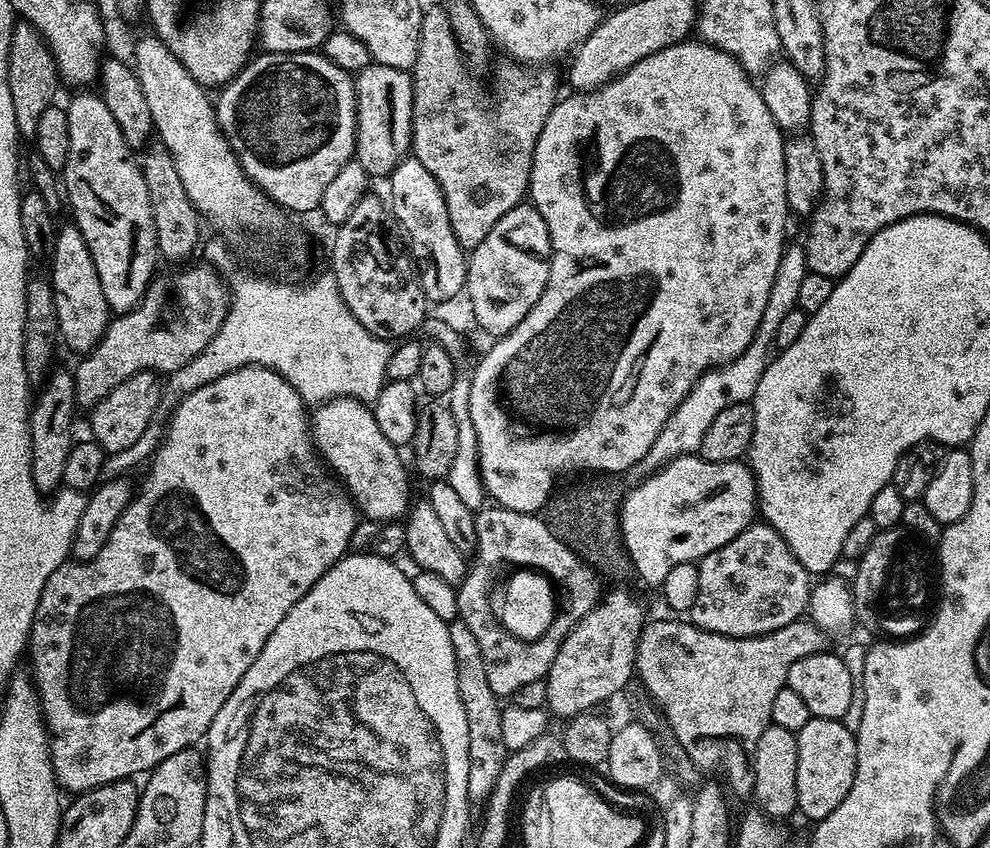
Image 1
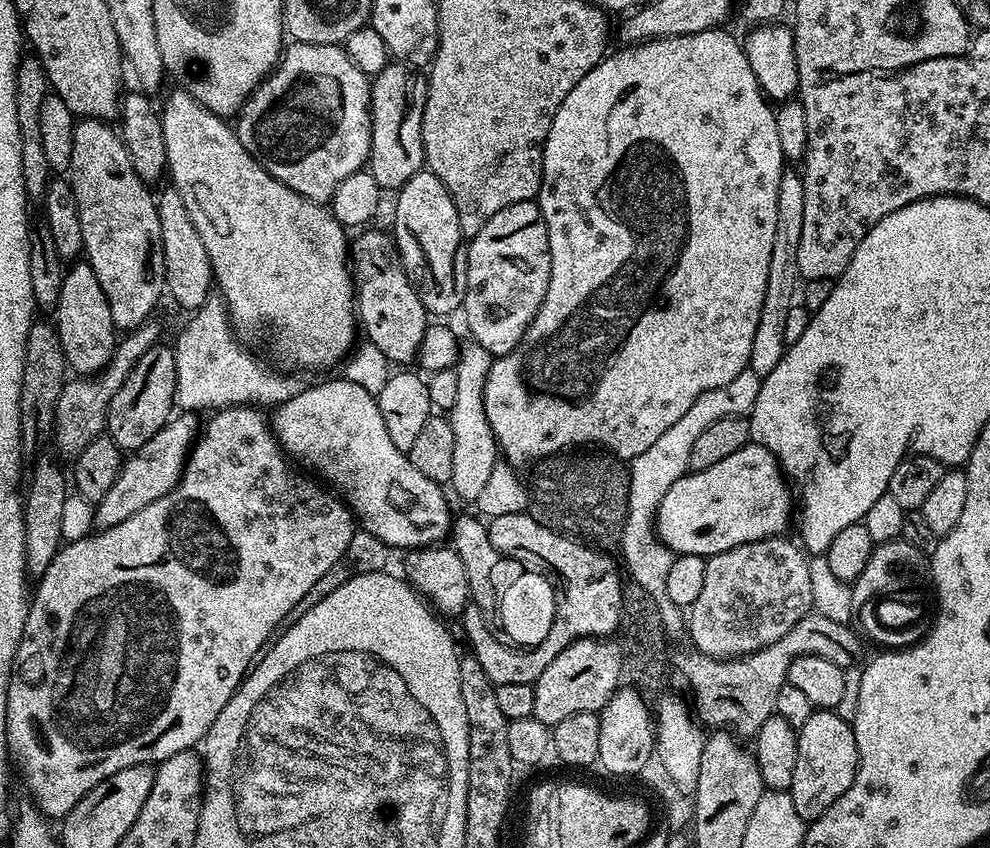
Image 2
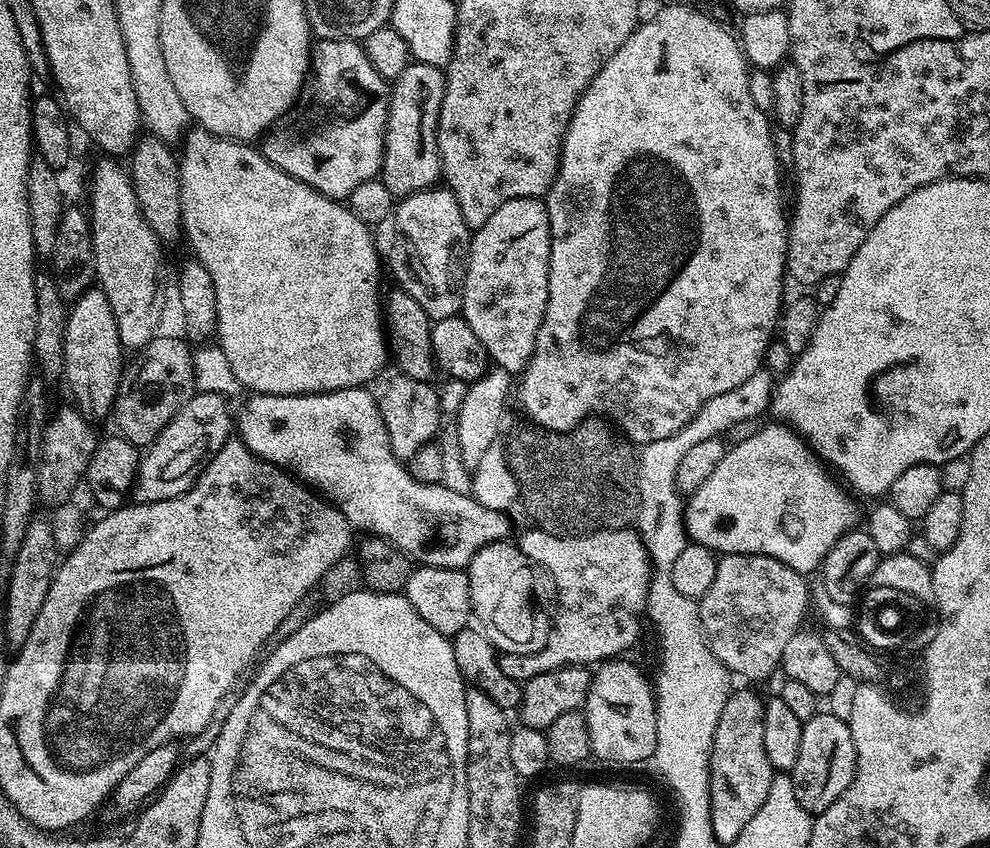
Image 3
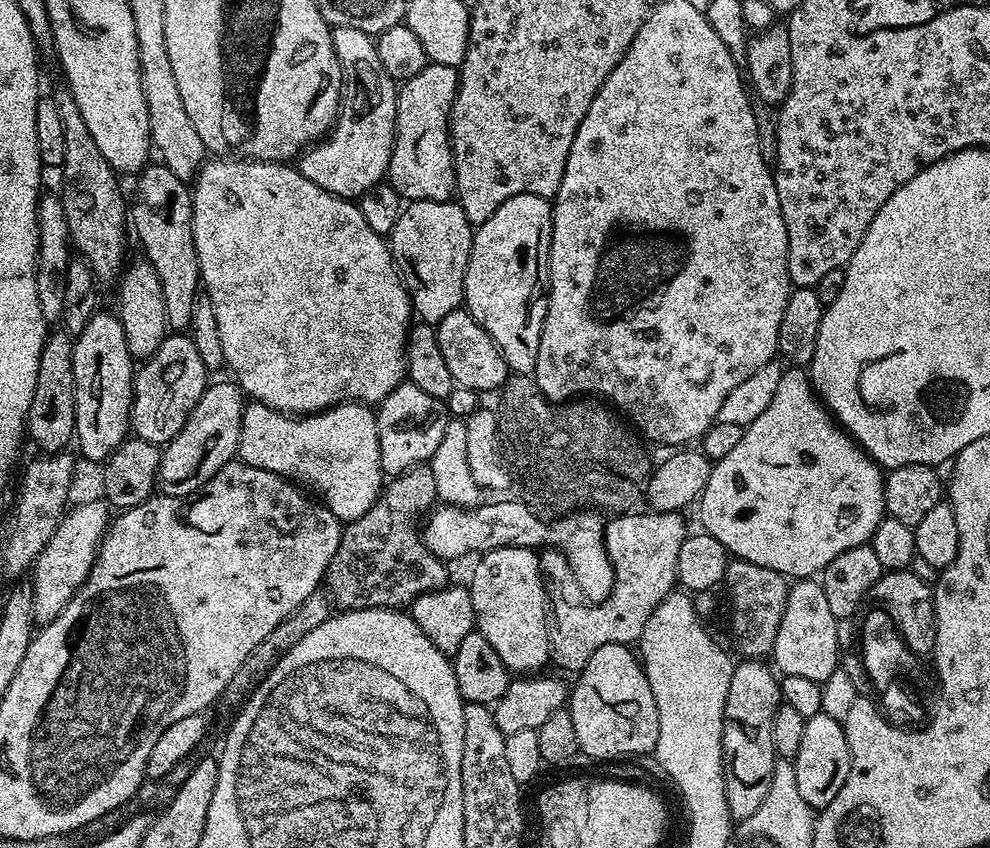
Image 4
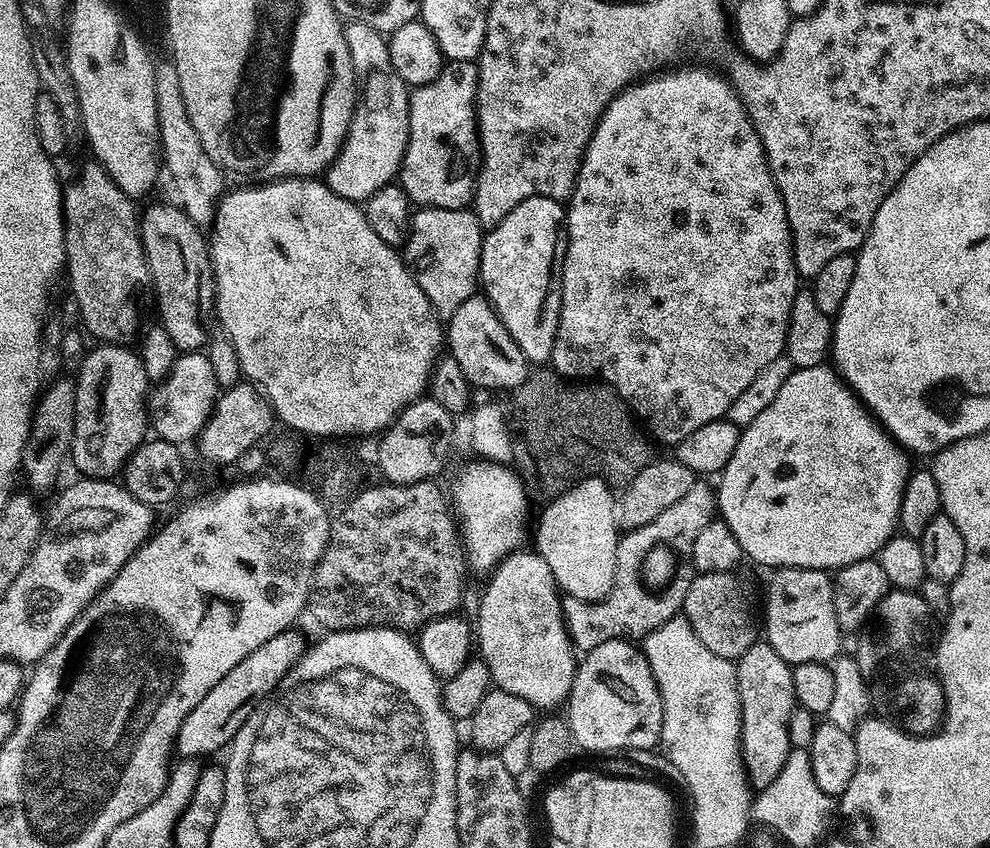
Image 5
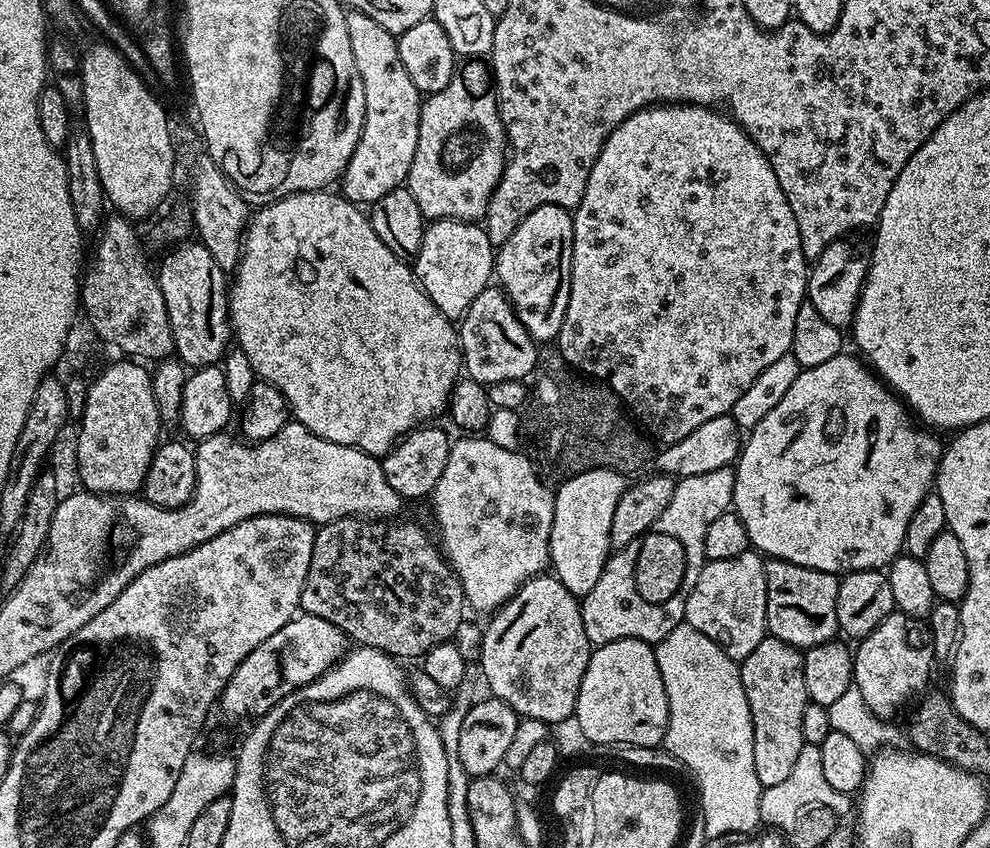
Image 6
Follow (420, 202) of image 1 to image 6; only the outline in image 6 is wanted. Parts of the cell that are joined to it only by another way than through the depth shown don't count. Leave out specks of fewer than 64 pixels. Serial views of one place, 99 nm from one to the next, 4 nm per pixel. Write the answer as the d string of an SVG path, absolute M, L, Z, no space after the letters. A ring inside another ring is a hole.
M434 220L425 227L424 237L422 238L422 246L418 250L418 254L414 258L414 275L416 283L424 289L425 294L434 302L434 306L438 306L438 310L449 320L456 322L463 317L464 311L468 309L474 302L474 298L478 298L478 294L482 294L482 290L489 287L490 281L494 276L494 245L490 242L488 233L484 231L479 223L469 222L466 220Z

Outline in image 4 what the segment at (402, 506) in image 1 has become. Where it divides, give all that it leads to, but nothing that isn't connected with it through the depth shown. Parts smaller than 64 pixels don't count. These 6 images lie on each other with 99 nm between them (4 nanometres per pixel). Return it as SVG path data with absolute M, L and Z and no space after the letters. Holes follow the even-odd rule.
M359 402L335 404L324 412L313 412L307 416L285 414L265 404L245 403L242 434L238 438L238 456L245 464L270 470L295 482L342 522L362 518L362 514L374 506L382 491L376 412L369 405ZM504 498L493 499L496 500L493 504L480 502L475 507L456 507L443 503L433 507L422 524L424 545L445 562L453 562L459 556L468 556L471 552L493 552L495 548L540 550L547 546L568 559L575 587L587 603L593 606L601 604L612 593L616 575L604 545L606 520L599 511L581 510L561 520L546 521L539 520L519 499L500 499Z

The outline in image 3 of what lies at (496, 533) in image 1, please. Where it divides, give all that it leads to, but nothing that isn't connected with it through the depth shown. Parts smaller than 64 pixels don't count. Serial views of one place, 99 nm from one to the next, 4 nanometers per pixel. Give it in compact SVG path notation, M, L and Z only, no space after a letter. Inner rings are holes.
M528 526L518 539L518 547L523 556L534 560L536 556L538 563L548 563L548 572L556 587L556 617L537 652L513 650L500 656L506 678L523 682L567 664L596 666L623 657L627 648L635 646L653 574L652 562L639 532L631 527L603 528L585 536L555 536Z

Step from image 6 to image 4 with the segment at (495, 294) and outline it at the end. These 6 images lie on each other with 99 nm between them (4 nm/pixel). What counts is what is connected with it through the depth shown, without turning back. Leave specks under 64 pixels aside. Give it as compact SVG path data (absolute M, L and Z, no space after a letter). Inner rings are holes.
M458 307L446 318L442 318L440 324L435 325L438 338L438 350L442 350L442 358L446 361L446 367L455 378L457 384L474 390L477 394L484 392L495 393L503 388L510 375L506 362L490 334L478 326L478 322L463 307Z

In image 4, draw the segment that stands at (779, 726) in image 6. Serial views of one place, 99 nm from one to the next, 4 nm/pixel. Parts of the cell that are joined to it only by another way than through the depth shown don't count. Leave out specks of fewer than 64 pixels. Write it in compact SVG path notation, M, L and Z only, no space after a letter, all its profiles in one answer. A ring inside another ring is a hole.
M744 658L733 667L724 711L724 789L733 821L743 822L762 806L776 769L774 714L780 709L780 680L763 659Z

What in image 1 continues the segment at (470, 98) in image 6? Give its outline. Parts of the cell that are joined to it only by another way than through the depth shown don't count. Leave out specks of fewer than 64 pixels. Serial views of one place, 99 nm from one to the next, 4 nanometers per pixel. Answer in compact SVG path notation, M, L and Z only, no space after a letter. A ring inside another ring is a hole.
M370 63L355 73L356 86L356 154L354 159L369 178L387 178L409 155L412 147L414 90L411 71L394 66Z

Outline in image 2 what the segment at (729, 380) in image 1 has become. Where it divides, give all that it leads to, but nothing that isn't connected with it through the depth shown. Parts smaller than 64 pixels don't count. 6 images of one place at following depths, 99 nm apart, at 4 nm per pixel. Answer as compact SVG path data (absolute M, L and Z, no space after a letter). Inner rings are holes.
M746 370L742 374L738 374L738 378L734 378L734 382L726 382L726 386L718 386L718 390L706 390L706 394L698 397L694 406L690 406L690 410L686 410L686 414L682 414L682 418L678 418L678 422L674 422L674 426L670 426L670 430L666 430L666 434L660 435L647 450L642 450L642 454L638 454L630 461L628 470L630 498L628 499L626 522L620 535L618 552L624 555L622 564L627 575L628 572L632 575L629 576L631 583L642 586L648 593L656 597L656 605L662 614L665 633L673 634L672 632L680 631L683 633L686 628L686 616L678 605L670 602L670 598L664 592L666 590L666 573L670 570L670 562L674 554L656 534L654 525L658 506L662 502L662 498L666 498L666 490L670 490L670 486L674 486L674 482L678 482L678 478L682 478L689 471L690 450L696 439L712 423L718 422L718 418L747 417L751 413L754 402L758 398L761 379L758 374Z

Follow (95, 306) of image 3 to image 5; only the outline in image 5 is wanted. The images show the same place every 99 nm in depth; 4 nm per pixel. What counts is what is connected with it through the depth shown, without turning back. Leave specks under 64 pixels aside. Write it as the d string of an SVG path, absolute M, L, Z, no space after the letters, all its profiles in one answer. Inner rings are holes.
M100 342L89 347L84 354L76 381L76 417L74 418L74 438L70 453L71 467L76 467L84 478L112 478L123 469L138 445L144 443L150 432L148 422L148 401L150 381L142 366L139 355L123 343Z

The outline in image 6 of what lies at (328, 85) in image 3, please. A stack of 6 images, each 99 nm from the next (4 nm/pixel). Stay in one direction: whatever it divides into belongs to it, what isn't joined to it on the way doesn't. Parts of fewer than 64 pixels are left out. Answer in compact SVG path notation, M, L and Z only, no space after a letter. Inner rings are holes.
M355 10L345 11L344 17L350 50L354 50L354 62L366 94L366 114L358 146L338 181L338 188L350 203L371 206L408 179L414 150L418 150L422 93L410 82L410 74L406 74L398 54L397 37L386 26L378 26L374 18L366 18L366 14Z

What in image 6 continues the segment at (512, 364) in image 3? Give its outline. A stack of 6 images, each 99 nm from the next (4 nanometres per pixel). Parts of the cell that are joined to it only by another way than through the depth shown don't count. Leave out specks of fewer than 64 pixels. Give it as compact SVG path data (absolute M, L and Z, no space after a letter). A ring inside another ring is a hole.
M538 206L518 222L514 234L499 245L494 256L495 279L508 295L522 326L537 342L555 341L566 318L574 246L572 218L573 213L562 206Z

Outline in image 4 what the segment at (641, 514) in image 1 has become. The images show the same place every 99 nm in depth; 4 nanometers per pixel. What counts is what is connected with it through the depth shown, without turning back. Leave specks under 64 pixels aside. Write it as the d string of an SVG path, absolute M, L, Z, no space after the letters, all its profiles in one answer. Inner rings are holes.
M785 367L782 382L778 382L778 391L774 393L770 406L766 406L766 410L762 410L762 414L758 414L758 418L754 418L754 422L750 422L748 427L737 436L740 437L737 438L736 445L720 461L717 459L713 463L710 482L706 482L706 490L700 495L698 501L700 520L704 523L701 524L703 531L718 538L718 542L722 542L724 549L735 559L777 571L785 578L812 578L823 573L824 568L830 566L830 562L834 562L838 554L842 554L842 550L850 550L854 546L862 546L871 541L874 530L878 530L878 526L884 521L886 515L884 511L885 473L880 465L871 460L863 448L832 419L831 412L812 389L809 373L803 367Z

